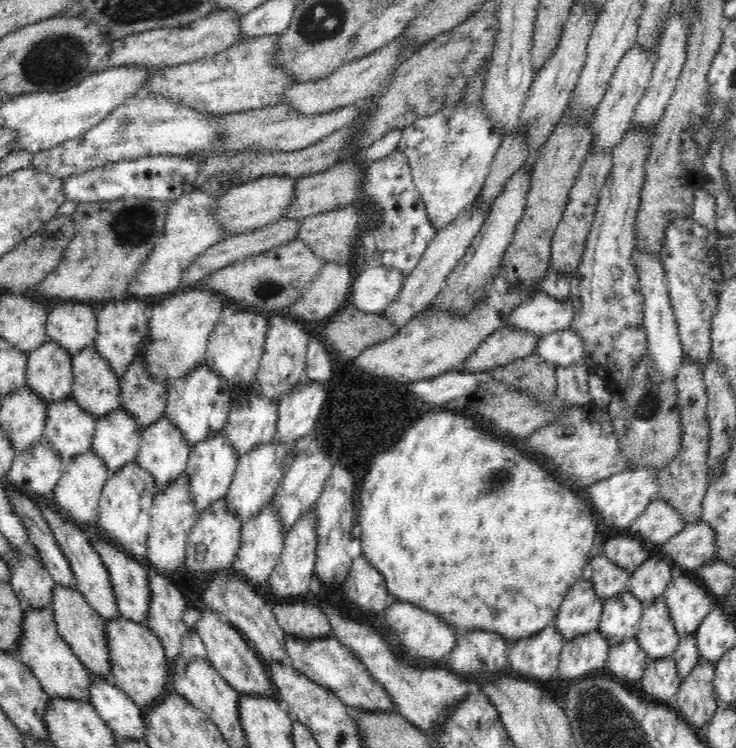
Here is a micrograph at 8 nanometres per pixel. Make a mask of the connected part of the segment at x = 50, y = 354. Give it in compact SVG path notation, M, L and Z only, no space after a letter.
M48 339L28 353L28 387L49 405L67 399L74 383L71 360L66 350Z

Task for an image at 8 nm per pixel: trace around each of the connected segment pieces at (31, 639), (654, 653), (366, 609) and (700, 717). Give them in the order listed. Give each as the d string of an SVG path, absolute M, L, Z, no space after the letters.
M53 608L27 609L22 624L23 632L19 641L20 660L30 667L36 675L40 685L46 694L59 696L60 698L73 698L90 703L90 691L88 686L92 684L92 673L82 664L82 661L74 654L68 642L58 633L58 627L54 620Z
M659 597L652 603L644 603L642 611L635 637L642 650L646 652L649 660L672 655L679 646L680 636L666 609L664 598Z
M362 554L352 560L349 576L343 586L350 606L358 608L366 618L383 616L386 608L394 603L384 578Z
M698 660L692 672L682 679L672 703L678 708L680 719L695 731L705 729L719 706L714 692L714 672L714 663Z

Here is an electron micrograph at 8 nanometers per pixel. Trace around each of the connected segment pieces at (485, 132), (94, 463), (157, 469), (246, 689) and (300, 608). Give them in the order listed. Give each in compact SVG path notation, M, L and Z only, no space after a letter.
M458 102L403 129L398 148L408 158L413 181L437 232L448 227L464 208L479 198L503 135L482 103L462 107Z
M90 449L64 463L62 471L62 476L52 492L52 506L75 525L95 524L99 515L100 495L108 478L104 461Z
M160 416L154 424L142 429L141 443L135 461L155 480L159 490L185 472L190 445L181 430L169 418Z
M210 609L202 611L201 614L201 618L194 624L193 629L197 641L206 645L208 663L239 693L261 694L275 698L275 688L270 682L266 663L258 656L241 633Z
M306 600L272 606L277 623L286 634L302 641L333 637L330 621L318 606L308 604Z

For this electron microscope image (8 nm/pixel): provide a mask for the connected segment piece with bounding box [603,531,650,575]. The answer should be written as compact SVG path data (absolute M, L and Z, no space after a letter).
M625 531L618 538L610 538L603 544L603 554L618 568L631 575L640 568L640 564L644 564L644 560L650 557L642 540L626 534Z

